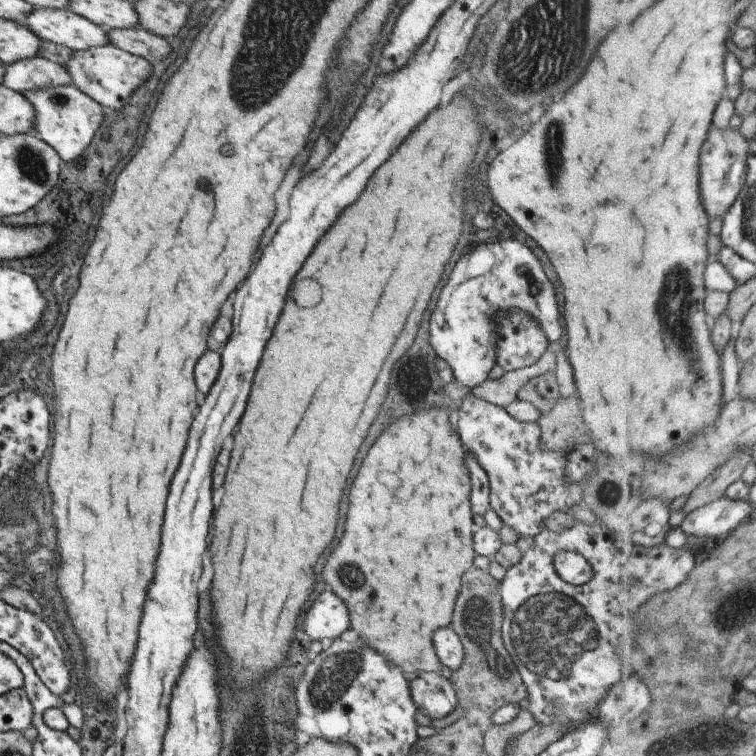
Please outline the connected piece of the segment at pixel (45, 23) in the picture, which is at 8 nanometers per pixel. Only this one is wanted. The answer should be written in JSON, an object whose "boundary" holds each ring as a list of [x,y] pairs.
{"boundary":[[[34,7],[24,25],[42,40],[50,40],[75,52],[110,44],[107,30],[69,8]]]}

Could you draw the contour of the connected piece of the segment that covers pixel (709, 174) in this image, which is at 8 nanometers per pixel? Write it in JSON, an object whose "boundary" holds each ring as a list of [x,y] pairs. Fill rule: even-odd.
{"boundary":[[[737,129],[712,130],[710,142],[702,154],[702,192],[704,202],[712,218],[725,216],[733,208],[749,181],[749,158],[752,155],[752,142]]]}

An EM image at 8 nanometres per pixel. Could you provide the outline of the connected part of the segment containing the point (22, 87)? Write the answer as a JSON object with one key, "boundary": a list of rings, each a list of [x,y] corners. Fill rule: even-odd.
{"boundary":[[[38,56],[6,66],[3,84],[21,93],[74,85],[66,68]]]}

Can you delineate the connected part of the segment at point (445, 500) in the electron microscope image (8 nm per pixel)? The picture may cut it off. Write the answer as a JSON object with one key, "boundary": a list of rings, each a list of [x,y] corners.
{"boundary":[[[436,405],[430,410],[420,410],[416,414],[406,414],[400,420],[394,420],[388,430],[384,430],[380,434],[380,438],[374,442],[374,446],[368,450],[354,482],[350,488],[350,508],[348,508],[348,520],[346,520],[346,530],[342,534],[342,540],[338,542],[336,550],[330,554],[330,558],[326,560],[324,566],[324,580],[328,584],[332,584],[332,590],[344,600],[348,602],[350,608],[350,628],[358,630],[359,640],[364,641],[367,645],[372,646],[384,657],[390,659],[395,665],[398,665],[406,676],[408,682],[412,682],[418,673],[428,670],[435,670],[441,673],[443,664],[440,662],[438,655],[434,652],[432,646],[432,632],[438,628],[444,628],[450,624],[452,620],[452,612],[454,612],[454,602],[458,598],[460,592],[460,582],[464,572],[468,572],[472,568],[472,560],[474,560],[474,544],[472,544],[472,512],[470,512],[470,490],[472,490],[472,482],[468,478],[469,470],[464,462],[467,451],[461,443],[461,438],[455,430],[452,430],[448,417],[450,412],[445,406]]]}

